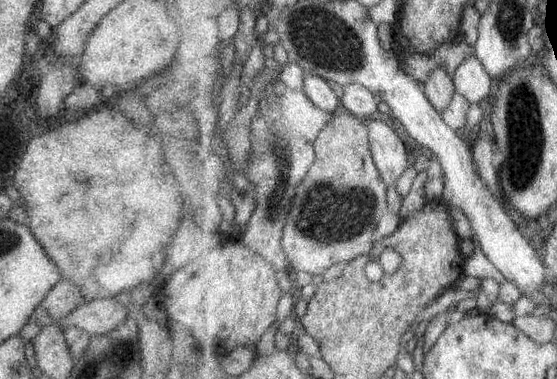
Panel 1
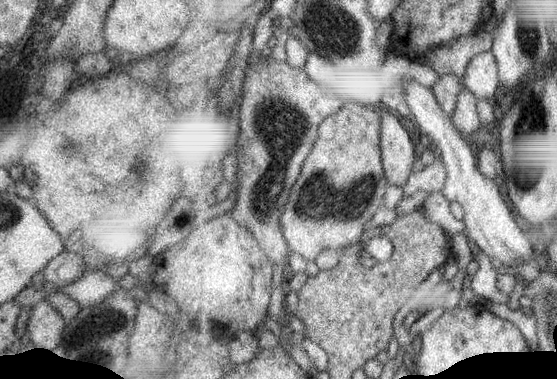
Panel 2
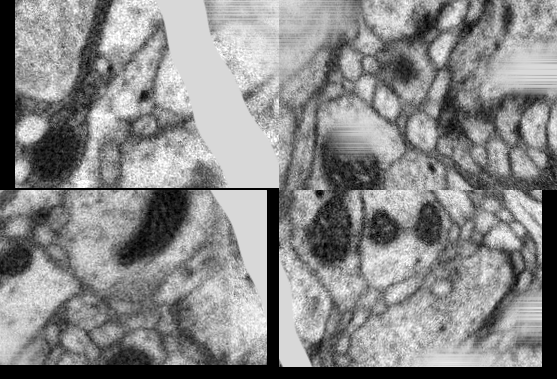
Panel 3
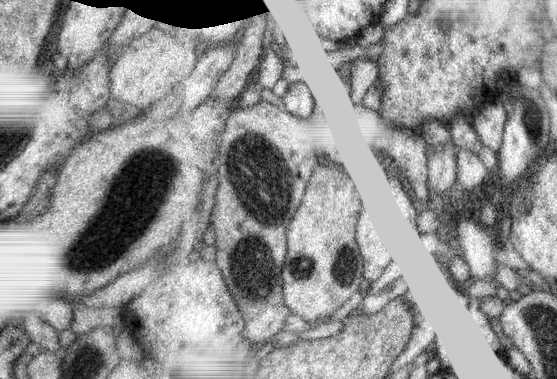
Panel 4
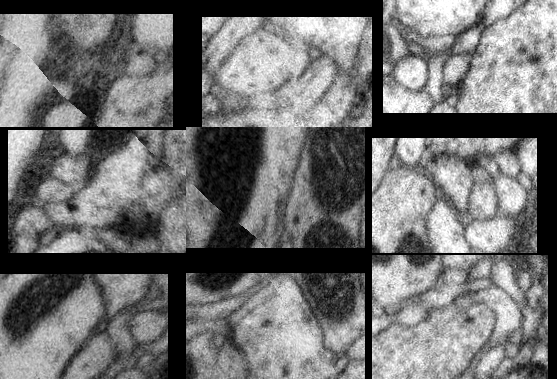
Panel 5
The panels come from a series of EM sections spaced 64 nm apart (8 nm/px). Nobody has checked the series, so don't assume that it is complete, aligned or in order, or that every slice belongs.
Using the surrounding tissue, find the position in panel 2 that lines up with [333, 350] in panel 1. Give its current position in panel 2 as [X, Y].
[326, 333]

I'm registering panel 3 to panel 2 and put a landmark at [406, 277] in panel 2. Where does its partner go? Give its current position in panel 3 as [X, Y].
[471, 305]

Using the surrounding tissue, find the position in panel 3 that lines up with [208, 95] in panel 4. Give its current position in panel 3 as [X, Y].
[295, 88]

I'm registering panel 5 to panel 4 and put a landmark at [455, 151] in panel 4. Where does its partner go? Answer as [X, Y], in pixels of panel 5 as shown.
[493, 169]

